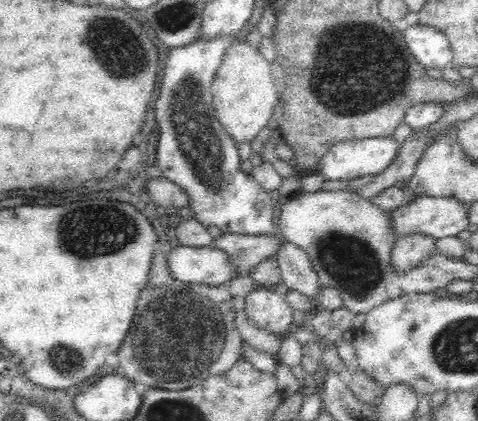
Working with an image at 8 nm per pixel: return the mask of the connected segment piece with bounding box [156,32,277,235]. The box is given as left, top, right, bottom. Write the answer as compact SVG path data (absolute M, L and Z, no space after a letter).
M231 32L224 36L200 38L188 46L171 48L166 64L161 68L164 76L160 88L162 98L158 98L156 102L156 118L162 128L156 162L162 171L162 177L186 189L190 197L188 207L194 213L194 219L198 219L201 224L216 226L222 233L276 234L271 194L254 181L251 173L242 172L239 146L228 136L214 112L211 84L216 77L217 68L220 68L224 56L228 54L228 48L239 41L238 33Z

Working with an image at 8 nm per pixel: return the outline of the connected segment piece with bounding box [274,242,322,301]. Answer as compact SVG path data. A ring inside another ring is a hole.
M286 242L274 258L280 265L283 283L288 289L296 290L315 301L322 287L308 253L303 248Z

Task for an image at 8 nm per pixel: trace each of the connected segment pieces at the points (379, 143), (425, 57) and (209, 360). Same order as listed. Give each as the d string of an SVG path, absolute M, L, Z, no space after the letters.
M377 136L362 140L340 141L333 147L321 161L317 171L326 181L351 181L367 175L384 173L398 157L402 143L392 136Z
M410 25L403 32L412 55L426 68L451 66L453 50L448 35L432 25Z
M154 278L152 284L140 294L136 304L136 316L132 318L132 330L116 353L124 376L142 389L162 388L168 391L182 390L207 379L208 376L227 371L238 359L242 359L244 339L236 327L236 311L233 296L227 284L211 285L168 279L162 284Z

